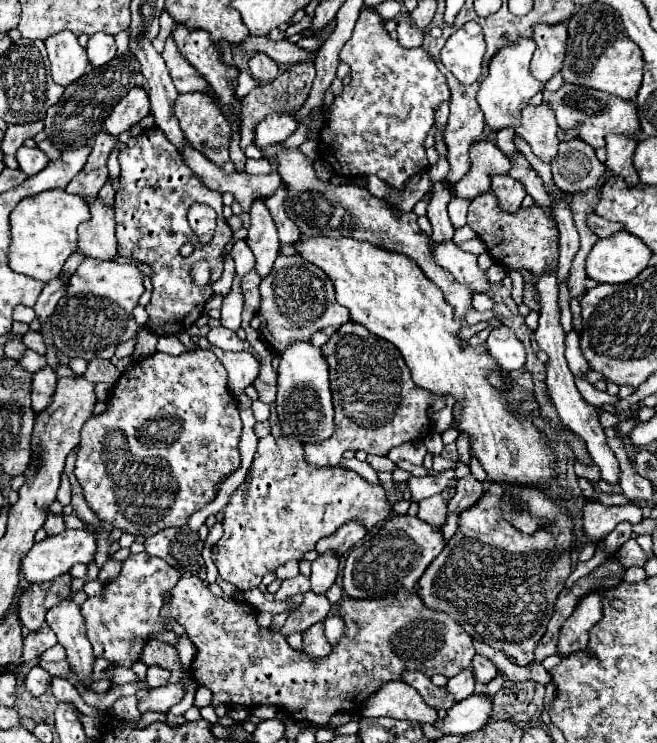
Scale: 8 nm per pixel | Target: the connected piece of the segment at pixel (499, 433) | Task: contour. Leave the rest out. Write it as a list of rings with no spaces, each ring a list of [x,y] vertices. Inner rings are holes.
[[[302,237],[294,243],[294,247],[300,257],[304,257],[304,261],[314,263],[330,277],[336,289],[336,301],[350,309],[352,321],[364,325],[370,333],[388,339],[400,349],[418,387],[428,389],[436,395],[450,393],[456,397],[456,401],[464,401],[462,407],[454,409],[454,417],[458,417],[458,431],[466,431],[470,435],[470,441],[474,439],[470,449],[486,469],[490,481],[514,485],[542,485],[546,483],[546,479],[556,475],[556,457],[546,447],[546,437],[540,435],[540,431],[528,419],[516,417],[516,413],[508,409],[504,393],[494,389],[486,381],[486,375],[490,371],[500,371],[500,367],[490,357],[486,347],[472,349],[458,339],[460,325],[452,317],[454,309],[444,301],[440,289],[436,289],[436,285],[432,285],[432,281],[424,277],[416,261],[404,257],[402,253],[388,253],[388,249],[380,249],[378,245],[368,245],[368,241],[356,241],[352,237]]]

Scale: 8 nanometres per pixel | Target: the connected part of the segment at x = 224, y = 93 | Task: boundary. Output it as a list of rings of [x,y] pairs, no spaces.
[[[176,23],[172,29],[172,39],[180,49],[182,57],[190,61],[196,67],[196,71],[210,83],[224,113],[228,113],[230,107],[238,101],[234,79],[238,79],[240,69],[236,65],[226,65],[222,61],[222,53],[214,45],[214,41],[210,41],[204,29],[194,31],[186,25]]]

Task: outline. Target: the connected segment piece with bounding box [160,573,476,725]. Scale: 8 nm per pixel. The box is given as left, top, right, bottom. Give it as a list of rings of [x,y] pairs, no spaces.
[[[182,575],[176,587],[172,589],[172,597],[160,609],[162,617],[176,619],[190,639],[196,645],[196,657],[192,663],[192,677],[198,685],[206,685],[214,697],[212,705],[274,705],[284,709],[290,719],[298,723],[312,725],[328,725],[334,713],[356,713],[362,703],[374,695],[384,683],[400,681],[406,671],[422,671],[424,675],[444,675],[454,677],[456,673],[470,669],[470,661],[476,655],[472,647],[472,639],[464,629],[448,615],[436,613],[420,601],[416,589],[400,589],[394,597],[382,599],[342,599],[340,615],[346,623],[344,641],[332,647],[328,657],[308,657],[304,651],[292,649],[282,633],[274,633],[270,629],[256,627],[256,609],[244,601],[236,599],[220,599],[210,593],[210,589],[200,581],[198,575]]]

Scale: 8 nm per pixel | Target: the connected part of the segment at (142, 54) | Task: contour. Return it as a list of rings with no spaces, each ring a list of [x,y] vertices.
[[[130,41],[130,51],[136,55],[142,67],[142,75],[148,81],[148,95],[152,103],[152,115],[156,117],[156,125],[166,133],[166,137],[176,145],[184,145],[182,129],[178,127],[176,115],[172,113],[172,105],[178,97],[178,91],[172,83],[172,77],[166,69],[162,55],[152,47],[150,41]]]

